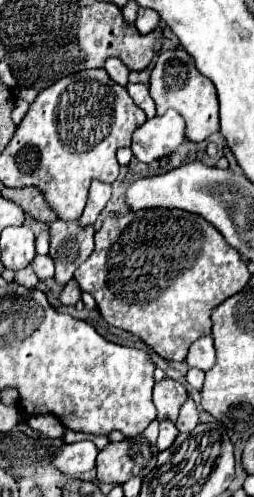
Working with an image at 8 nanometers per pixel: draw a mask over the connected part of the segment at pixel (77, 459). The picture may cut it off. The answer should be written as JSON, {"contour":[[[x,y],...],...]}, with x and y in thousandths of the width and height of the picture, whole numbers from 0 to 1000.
{"contour":[[[315,887],[291,895],[252,895],[236,907],[220,907],[197,936],[213,936],[228,948],[260,956],[307,956],[370,944],[378,915],[386,903],[362,887]]]}

